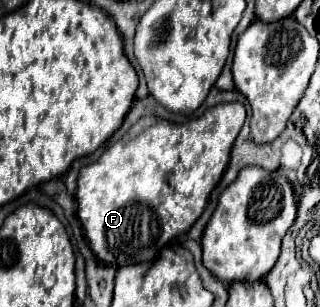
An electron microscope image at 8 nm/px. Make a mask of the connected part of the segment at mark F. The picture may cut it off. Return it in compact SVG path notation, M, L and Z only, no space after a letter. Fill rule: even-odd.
M221 103L183 125L169 123L155 115L141 117L95 163L81 167L75 193L77 217L97 259L109 263L111 267L153 261L171 239L189 231L201 217L211 189L221 179L229 163L231 145L243 127L245 115L247 113L241 103Z

